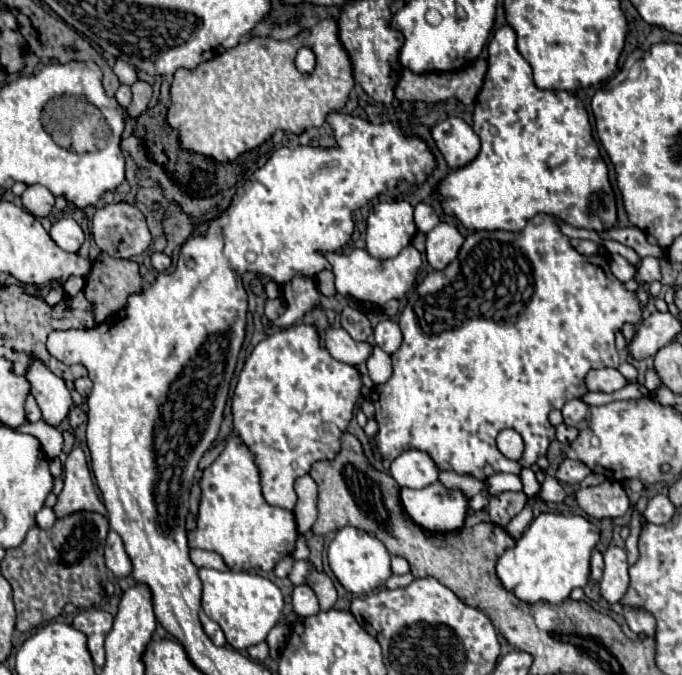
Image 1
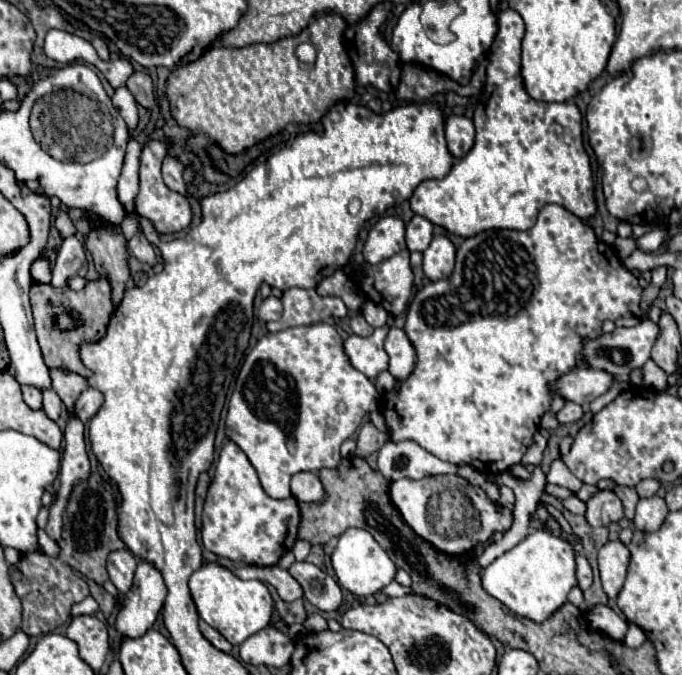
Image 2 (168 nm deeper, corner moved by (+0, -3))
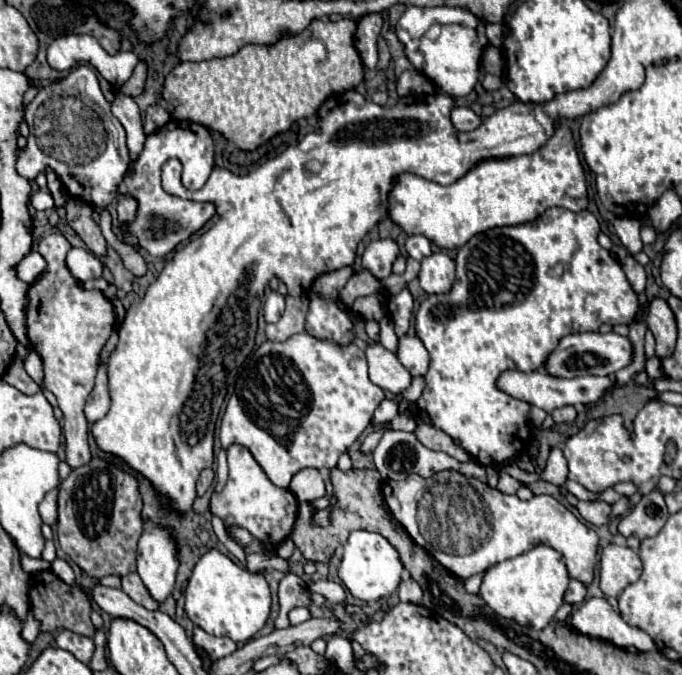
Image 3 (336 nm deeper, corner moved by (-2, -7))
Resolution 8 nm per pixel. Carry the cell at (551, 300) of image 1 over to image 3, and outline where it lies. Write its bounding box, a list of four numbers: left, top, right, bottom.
[414,207,638,467]

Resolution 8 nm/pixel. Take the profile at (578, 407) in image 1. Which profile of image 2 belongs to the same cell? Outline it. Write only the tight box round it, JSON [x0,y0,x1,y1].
[556,403,582,423]

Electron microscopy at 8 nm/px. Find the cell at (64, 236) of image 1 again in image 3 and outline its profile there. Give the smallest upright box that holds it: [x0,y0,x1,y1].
[66,247,102,283]

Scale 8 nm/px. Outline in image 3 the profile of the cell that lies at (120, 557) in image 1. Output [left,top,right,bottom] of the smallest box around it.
[122,573,158,609]

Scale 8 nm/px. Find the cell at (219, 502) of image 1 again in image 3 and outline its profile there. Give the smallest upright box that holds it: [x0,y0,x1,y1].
[210,445,298,551]

